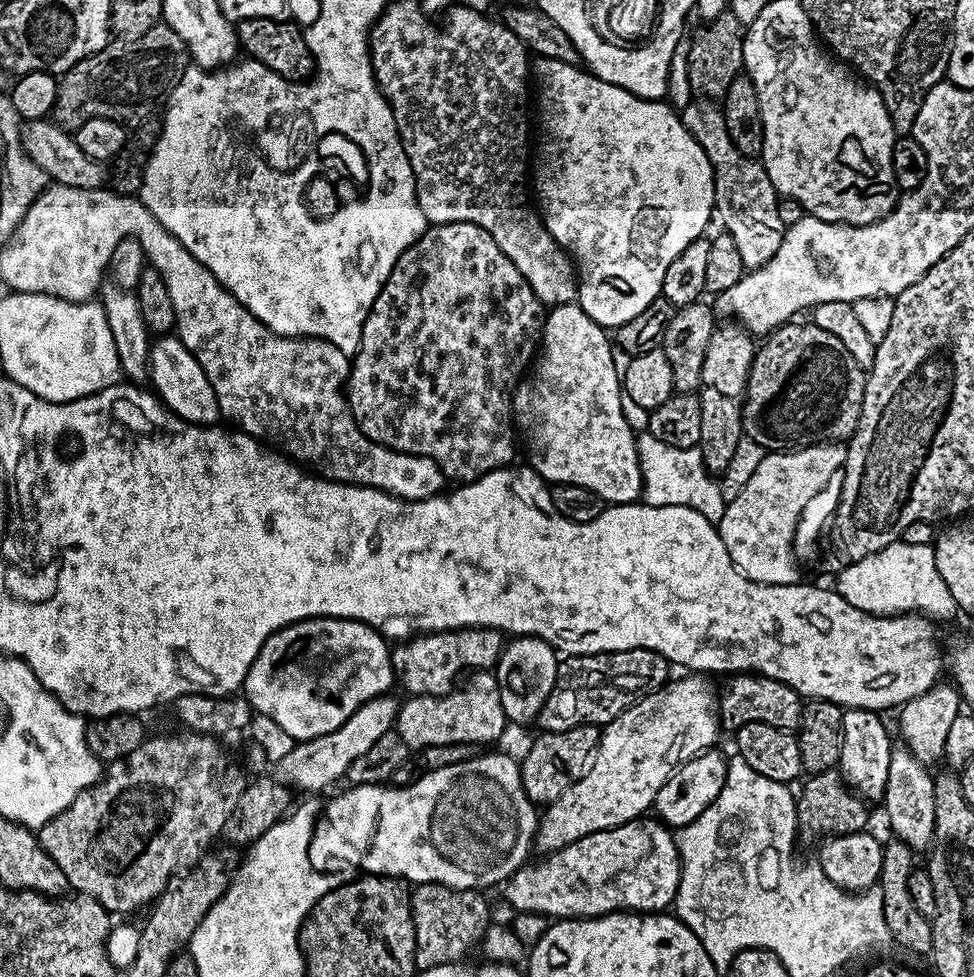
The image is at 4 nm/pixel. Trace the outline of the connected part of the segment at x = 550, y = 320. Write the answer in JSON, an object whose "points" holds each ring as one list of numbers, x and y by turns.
{"points":[[579,303,555,305,545,315,544,326,542,329,542,351,539,353,540,365,536,369,533,367,521,379,516,386,516,391,512,393,512,419,515,427,524,431,524,444,528,447,527,463,535,472,543,478,549,485,553,484,573,484,574,486,582,486,586,490,590,490,594,494,598,494,600,499,609,505,614,504,635,504,641,499,644,483,642,482,642,474,640,473,640,459,638,458,638,450,636,449,637,433,632,432,630,426,626,424,626,418,623,417,623,404,626,401,622,395,622,378,614,370,614,358,612,357,613,341,610,339,609,333,601,328,598,322,594,322,580,308]]}

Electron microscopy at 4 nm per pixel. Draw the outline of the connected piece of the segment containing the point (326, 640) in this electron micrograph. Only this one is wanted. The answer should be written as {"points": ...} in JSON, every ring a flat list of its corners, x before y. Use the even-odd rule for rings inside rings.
{"points":[[314,616,310,620,299,620,297,624,290,624,286,628,281,628,265,642,258,658,254,658,254,662,246,674,242,692,248,703,259,715,261,712,262,715,269,716,286,735,293,736,291,739,299,742,301,740,313,740,322,734,330,734,334,730,338,730,338,726,342,726,342,722,346,722,346,718,350,718,350,714,354,714,354,710,358,710,358,706,370,702,375,696,385,695,391,689,388,688,391,684,394,684,394,673,390,644,376,629,364,624,361,620,342,620,339,616]]}

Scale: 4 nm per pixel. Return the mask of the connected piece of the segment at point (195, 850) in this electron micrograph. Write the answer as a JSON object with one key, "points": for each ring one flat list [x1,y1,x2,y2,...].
{"points":[[188,732,183,735,156,736,153,740,152,737,145,738,142,746,138,746,138,750,126,754,126,758,111,761,107,765,106,771,91,788,79,792,74,798,74,802,70,802,70,806,66,806,66,810,62,810,62,814,50,818,50,822,46,822,38,829,40,845,44,847,46,854,50,854,50,858,58,866,58,870,62,870,65,881,71,887,73,884,76,887,73,889,77,893,92,896,100,905,107,908,109,913,132,912,135,908,142,907,143,904,148,903,149,905,152,901,155,901,173,876,177,875,181,870,191,868,201,856,209,851,208,843,215,836,219,837,223,833,234,806,238,806,238,794,242,794,246,783,245,769,240,764,239,766,236,765,228,757,227,750,220,745,223,743,217,737,201,736,198,732]]}

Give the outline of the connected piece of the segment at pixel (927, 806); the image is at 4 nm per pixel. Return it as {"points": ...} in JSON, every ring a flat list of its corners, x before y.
{"points":[[896,746,892,749,890,758,890,774,886,774,886,790,882,807,888,815,888,824,892,827,892,834,913,850,927,849,934,834,934,786,933,773,925,765,914,758,910,749]]}

